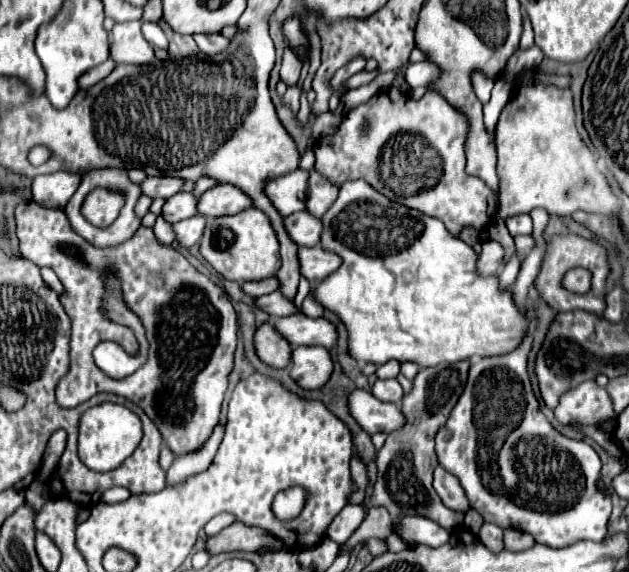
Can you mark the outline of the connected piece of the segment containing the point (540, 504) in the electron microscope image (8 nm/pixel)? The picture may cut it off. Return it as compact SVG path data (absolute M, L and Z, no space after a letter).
M526 333L524 341L520 343L520 347L516 347L512 353L504 353L504 357L484 357L484 359L478 359L478 361L472 363L470 375L468 375L468 383L466 383L466 389L464 389L462 397L458 399L456 407L452 409L448 423L440 429L440 433L436 433L438 463L448 473L452 473L452 475L458 477L458 481L460 481L460 485L462 485L468 501L470 501L470 507L474 511L478 511L486 523L496 523L502 529L508 529L508 527L522 529L524 533L532 535L536 543L548 545L548 547L556 549L568 547L568 545L572 545L576 541L582 541L582 539L604 541L604 537L608 537L608 527L606 525L608 525L608 517L610 517L610 511L612 511L612 503L610 503L610 495L608 493L600 493L596 489L596 481L600 477L600 457L596 455L596 451L588 443L576 441L576 439L570 439L570 437L558 433L548 423L548 419L540 413L538 401L534 397L534 391L532 391L532 385L530 385L530 379L528 379L528 371L526 371L530 347L532 347L532 333Z

